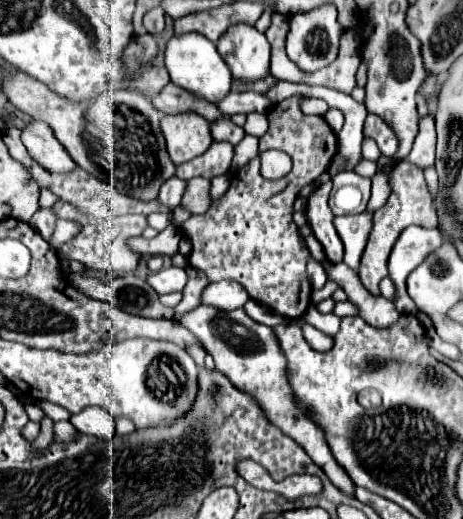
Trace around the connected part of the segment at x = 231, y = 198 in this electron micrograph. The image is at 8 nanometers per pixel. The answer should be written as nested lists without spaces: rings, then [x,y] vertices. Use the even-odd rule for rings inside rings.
[[[288,97],[282,103],[276,103],[268,113],[270,129],[258,141],[260,153],[266,149],[280,149],[288,153],[294,163],[292,171],[280,181],[268,181],[258,173],[260,159],[254,157],[248,165],[236,171],[228,191],[222,197],[214,199],[206,213],[194,215],[178,225],[178,231],[192,241],[192,253],[188,257],[188,263],[192,267],[206,271],[210,281],[238,281],[240,285],[244,285],[244,289],[250,293],[254,301],[268,305],[272,311],[288,319],[302,317],[310,305],[310,281],[306,277],[308,249],[300,243],[298,227],[292,221],[292,205],[300,189],[304,185],[314,183],[322,173],[326,173],[336,155],[336,135],[326,123],[324,116],[304,115],[298,107],[298,101],[300,97]]]

